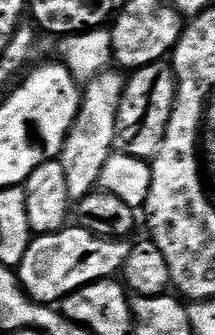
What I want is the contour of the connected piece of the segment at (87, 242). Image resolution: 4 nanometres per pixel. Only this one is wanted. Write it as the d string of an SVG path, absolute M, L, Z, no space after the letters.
M68 225L57 233L35 235L19 262L19 283L33 301L59 305L85 285L118 276L131 249L132 244L127 239L106 239L81 225Z

